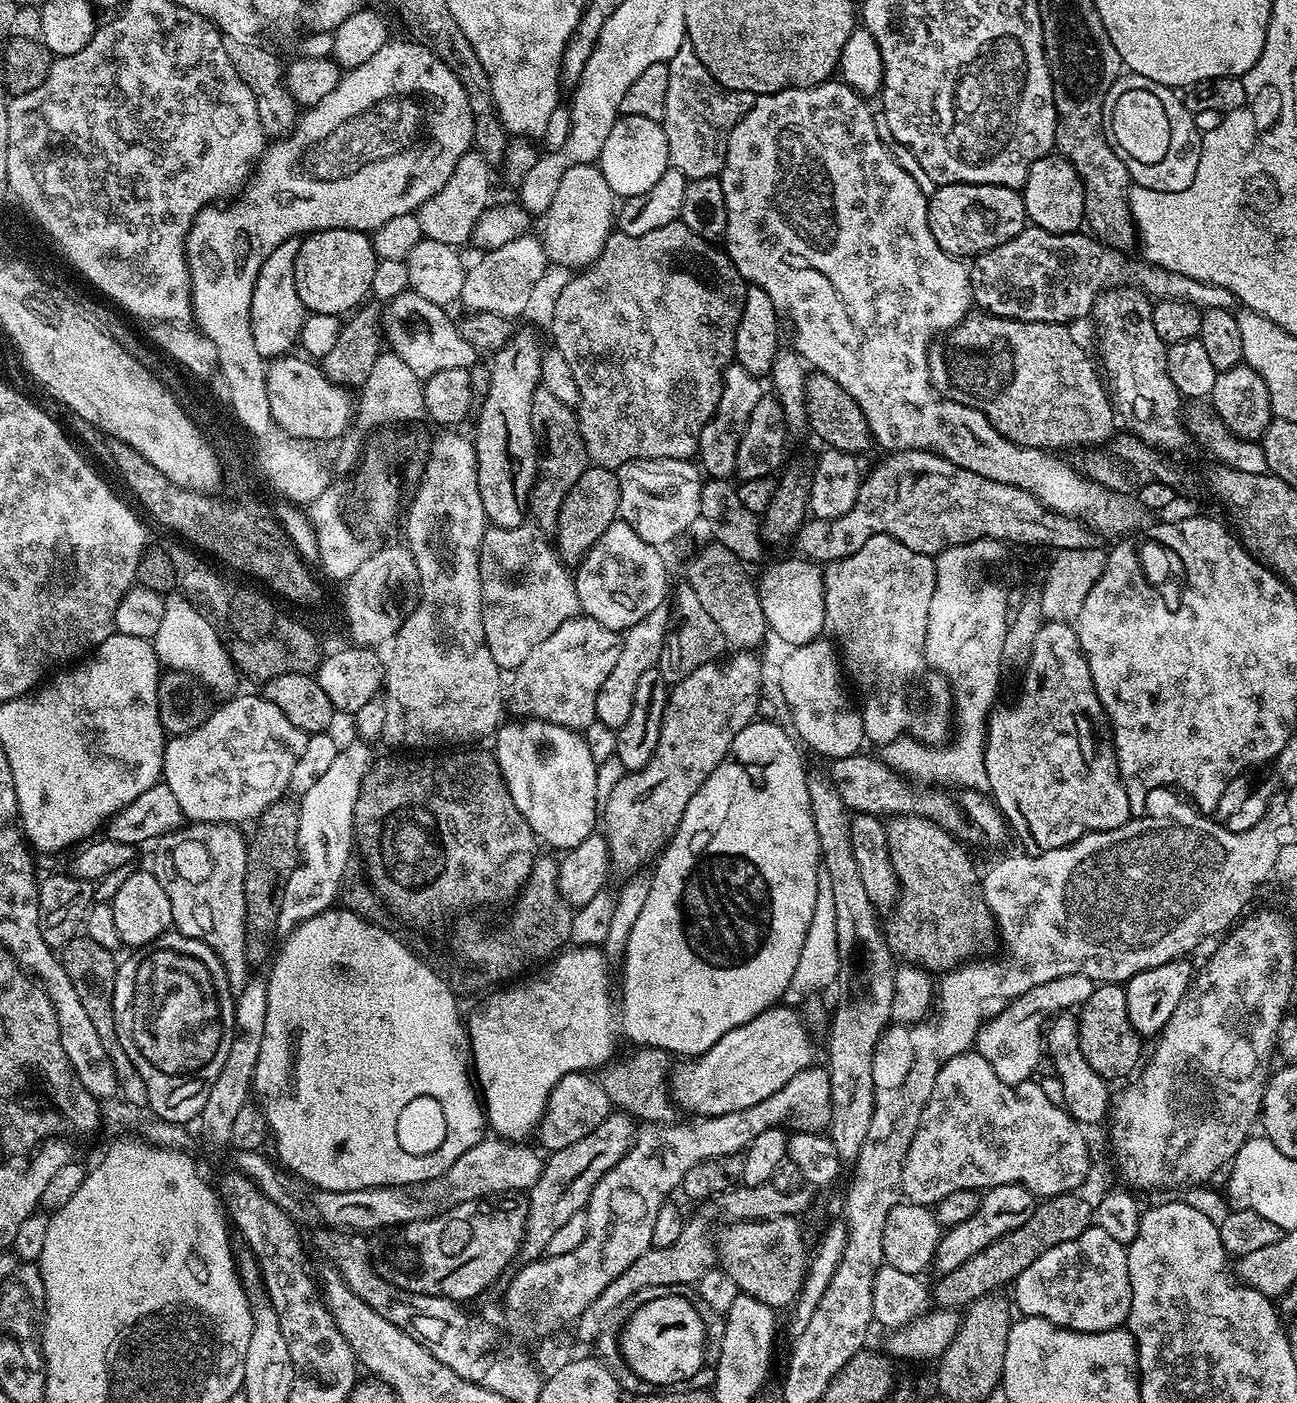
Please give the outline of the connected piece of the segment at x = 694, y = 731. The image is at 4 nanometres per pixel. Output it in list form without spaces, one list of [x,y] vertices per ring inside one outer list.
[[[752,650],[733,651],[727,658],[702,666],[671,685],[672,693],[668,696],[664,716],[659,717],[658,747],[654,750],[650,762],[646,762],[642,770],[625,774],[618,786],[610,790],[610,798],[602,804],[602,834],[608,839],[611,867],[615,871],[617,868],[620,872],[628,872],[627,874],[639,873],[643,869],[640,867],[648,859],[651,861],[663,849],[680,825],[680,819],[690,798],[694,798],[702,782],[706,782],[706,778],[710,778],[712,771],[724,761],[736,735],[757,719],[756,707],[760,704],[760,698],[762,702],[766,671],[764,672],[756,655]]]

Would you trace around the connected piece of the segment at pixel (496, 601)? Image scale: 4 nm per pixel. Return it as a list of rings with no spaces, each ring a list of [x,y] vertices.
[[[528,522],[521,524],[518,528],[488,526],[484,530],[482,546],[480,547],[480,581],[482,582],[482,598],[484,599],[484,637],[490,646],[490,654],[494,654],[494,662],[498,662],[501,670],[519,668],[522,662],[526,662],[526,658],[529,656],[530,650],[534,650],[534,646],[542,646],[542,642],[546,642],[546,638],[550,638],[550,634],[554,634],[564,622],[573,620],[575,616],[581,615],[580,595],[576,589],[573,573],[569,571],[564,561],[560,559],[555,547],[549,541],[548,544],[544,541],[543,535],[545,536],[545,533],[539,527],[533,526]]]

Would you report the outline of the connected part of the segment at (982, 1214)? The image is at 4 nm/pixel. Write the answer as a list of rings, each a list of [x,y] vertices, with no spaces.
[[[1007,1184],[987,1189],[980,1197],[978,1210],[966,1219],[966,1222],[954,1225],[941,1235],[934,1261],[937,1273],[943,1274],[962,1266],[962,1262],[966,1262],[966,1258],[974,1258],[974,1254],[978,1254],[978,1250],[986,1250],[986,1246],[990,1246],[990,1242],[1002,1238],[1010,1230],[1018,1230],[1018,1226],[1022,1226],[1026,1222],[1026,1218],[1030,1218],[1030,1214],[1034,1214],[1037,1203],[1037,1197],[1032,1195],[1032,1191],[1025,1184]]]

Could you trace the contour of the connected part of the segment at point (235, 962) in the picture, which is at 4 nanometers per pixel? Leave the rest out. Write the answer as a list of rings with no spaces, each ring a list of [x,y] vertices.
[[[243,831],[237,834],[236,840],[244,841],[234,842],[240,846],[240,860],[234,862],[236,874],[232,872],[230,878],[222,878],[218,874],[204,888],[188,888],[186,884],[178,880],[166,878],[170,876],[170,872],[159,872],[156,877],[162,890],[166,890],[166,898],[170,898],[175,931],[183,932],[190,938],[202,941],[214,950],[214,954],[218,954],[218,958],[224,964],[224,969],[228,971],[228,981],[232,991],[237,994],[247,986],[250,979],[250,967],[246,960],[246,902],[243,896],[250,844]]]

